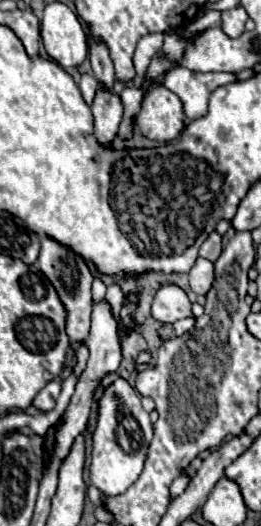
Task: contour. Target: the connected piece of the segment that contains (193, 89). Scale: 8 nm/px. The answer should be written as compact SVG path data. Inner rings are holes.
M181 65L165 75L163 85L181 99L187 119L197 119L207 113L209 95L233 81L237 81L237 73L197 73Z

